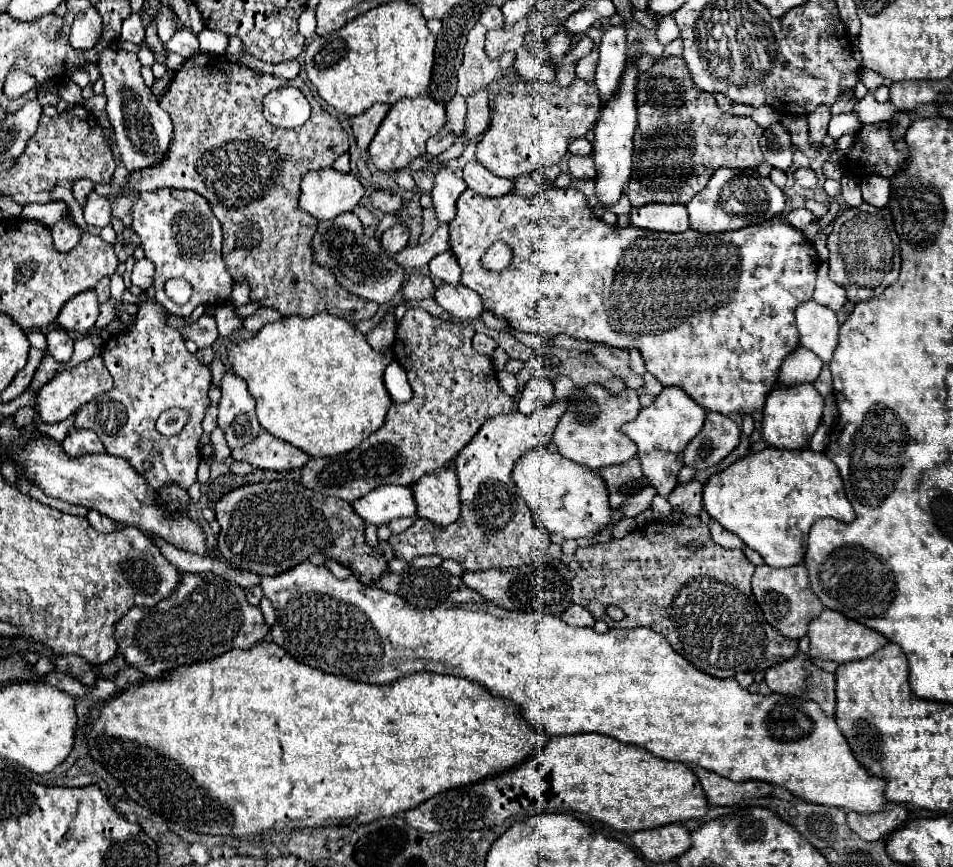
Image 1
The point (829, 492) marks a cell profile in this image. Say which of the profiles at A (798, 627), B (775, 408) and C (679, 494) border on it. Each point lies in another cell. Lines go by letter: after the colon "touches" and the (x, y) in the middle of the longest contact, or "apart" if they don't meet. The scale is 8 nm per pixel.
A: touches (782, 567)
B: touches (787, 449)
C: touches (702, 496)

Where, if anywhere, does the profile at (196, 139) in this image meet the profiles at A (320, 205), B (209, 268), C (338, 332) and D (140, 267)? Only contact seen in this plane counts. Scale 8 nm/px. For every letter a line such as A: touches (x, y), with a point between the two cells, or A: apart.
A: touches (299, 193)
B: touches (212, 214)
C: touches (321, 312)
D: apart

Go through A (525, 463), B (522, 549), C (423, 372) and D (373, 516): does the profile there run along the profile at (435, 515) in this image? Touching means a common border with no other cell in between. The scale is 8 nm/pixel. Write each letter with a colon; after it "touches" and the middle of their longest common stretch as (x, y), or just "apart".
A: apart
B: touches (460, 504)
C: touches (431, 472)
D: touches (414, 499)

